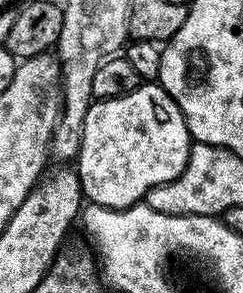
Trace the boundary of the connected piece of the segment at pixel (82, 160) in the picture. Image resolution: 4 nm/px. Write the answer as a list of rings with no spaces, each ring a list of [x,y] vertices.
[[[142,84],[134,92],[114,100],[93,101],[84,117],[82,144],[74,162],[74,169],[80,175],[83,197],[93,206],[105,206],[111,210],[122,210],[143,203],[150,188],[158,188],[158,184],[174,180],[182,168],[186,168],[188,149],[193,141],[184,113],[159,84]]]

